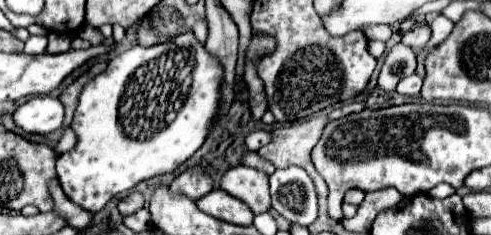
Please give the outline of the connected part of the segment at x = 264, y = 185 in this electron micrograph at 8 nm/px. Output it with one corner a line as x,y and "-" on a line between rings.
246,165
230,167
220,179
220,187
232,197
244,201
252,213
264,213
270,209
270,187
264,171

